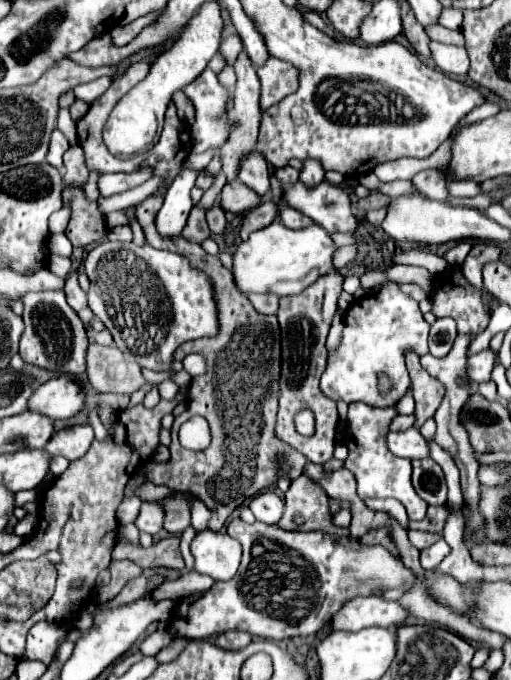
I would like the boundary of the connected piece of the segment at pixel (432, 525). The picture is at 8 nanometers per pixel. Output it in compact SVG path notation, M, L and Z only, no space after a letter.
M428 506L426 518L422 522L410 524L410 528L412 530L426 530L426 532L442 532L446 516L448 516L446 506Z

